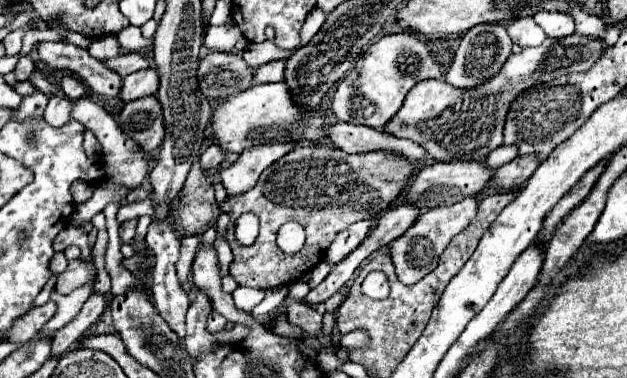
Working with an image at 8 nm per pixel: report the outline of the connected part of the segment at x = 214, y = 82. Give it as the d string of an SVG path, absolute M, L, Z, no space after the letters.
M209 52L199 64L197 78L209 100L225 100L253 86L253 68L239 54Z

